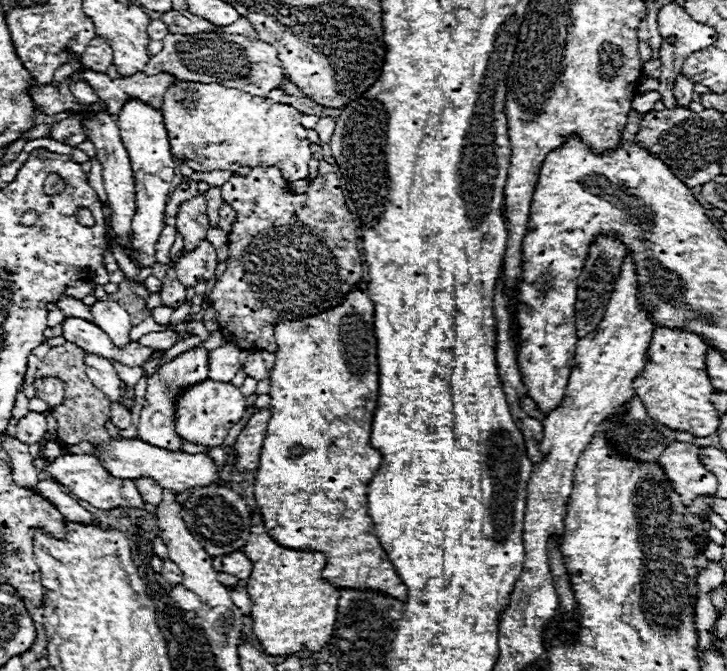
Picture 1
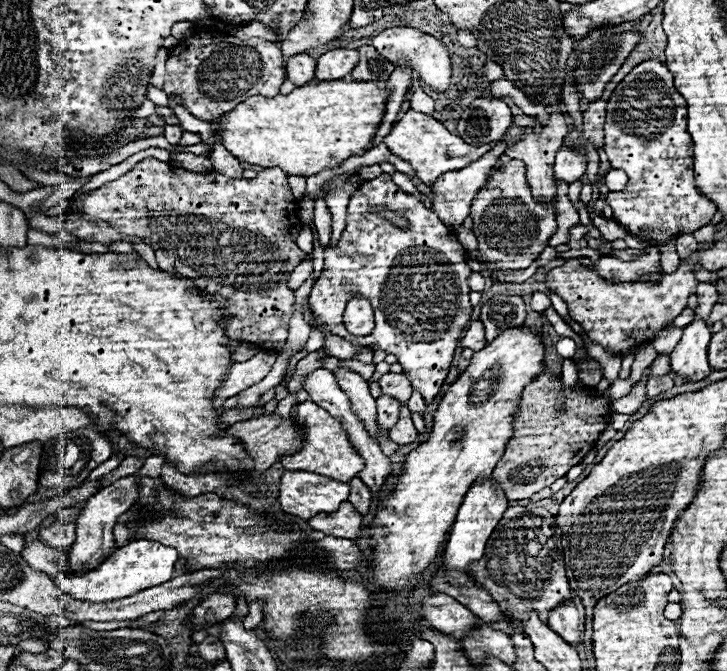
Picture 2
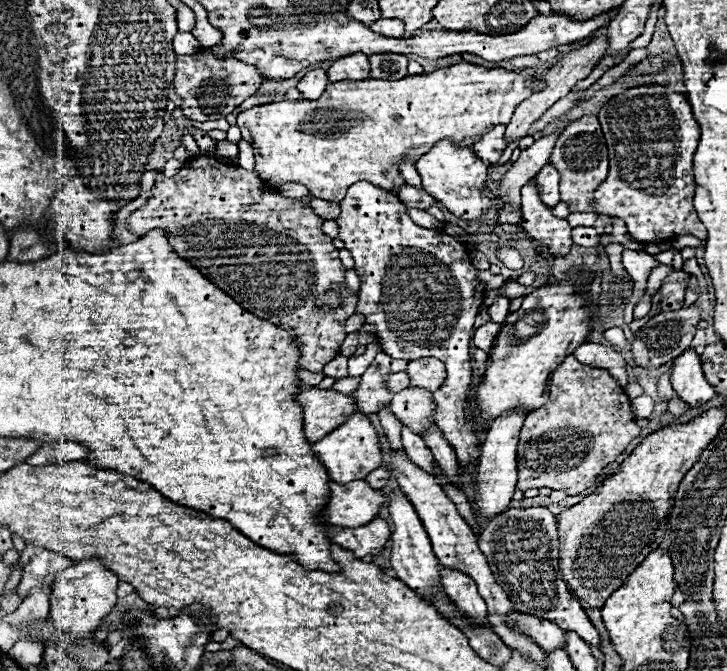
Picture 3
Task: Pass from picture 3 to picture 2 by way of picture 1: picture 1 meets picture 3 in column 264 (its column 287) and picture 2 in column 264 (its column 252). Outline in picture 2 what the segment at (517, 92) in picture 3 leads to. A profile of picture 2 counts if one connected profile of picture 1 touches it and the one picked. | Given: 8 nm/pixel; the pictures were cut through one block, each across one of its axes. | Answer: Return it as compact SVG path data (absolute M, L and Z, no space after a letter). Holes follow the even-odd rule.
M350 78L342 80L324 80L316 86L300 86L294 88L290 94L278 94L274 98L266 96L252 96L246 102L238 104L232 112L224 114L224 132L222 144L232 156L262 168L280 166L288 176L316 176L324 170L338 168L344 160L352 156L362 156L366 150L372 148L374 134L384 118L386 102L390 92L384 84L378 82L356 82Z

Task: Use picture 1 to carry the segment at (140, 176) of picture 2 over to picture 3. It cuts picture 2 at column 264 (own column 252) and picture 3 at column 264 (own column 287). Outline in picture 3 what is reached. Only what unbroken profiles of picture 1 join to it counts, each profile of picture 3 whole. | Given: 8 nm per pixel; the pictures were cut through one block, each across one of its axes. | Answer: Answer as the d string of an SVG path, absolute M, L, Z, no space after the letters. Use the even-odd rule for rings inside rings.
M198 156L186 160L184 168L172 178L158 170L148 202L132 212L126 220L126 228L136 236L148 234L154 228L166 230L174 254L188 260L190 266L232 296L244 310L288 330L298 342L298 366L302 370L322 372L322 368L336 358L336 348L346 338L344 322L354 314L358 294L348 290L338 250L332 246L332 238L322 234L322 218L308 208L308 200L308 196L300 200L284 198L278 188L266 184L258 172L246 172L236 164L224 164L212 156ZM330 288L344 294L344 304L334 314L318 314L318 310L314 310L314 298Z

